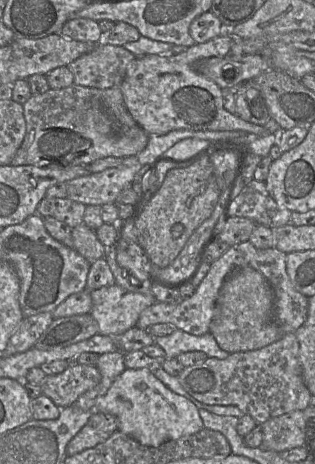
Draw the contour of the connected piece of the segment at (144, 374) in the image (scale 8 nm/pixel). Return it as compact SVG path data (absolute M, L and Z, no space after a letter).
M126 368L112 383L107 393L91 409L115 416L118 430L148 447L195 434L204 428L198 408L185 397L164 385L152 371Z

